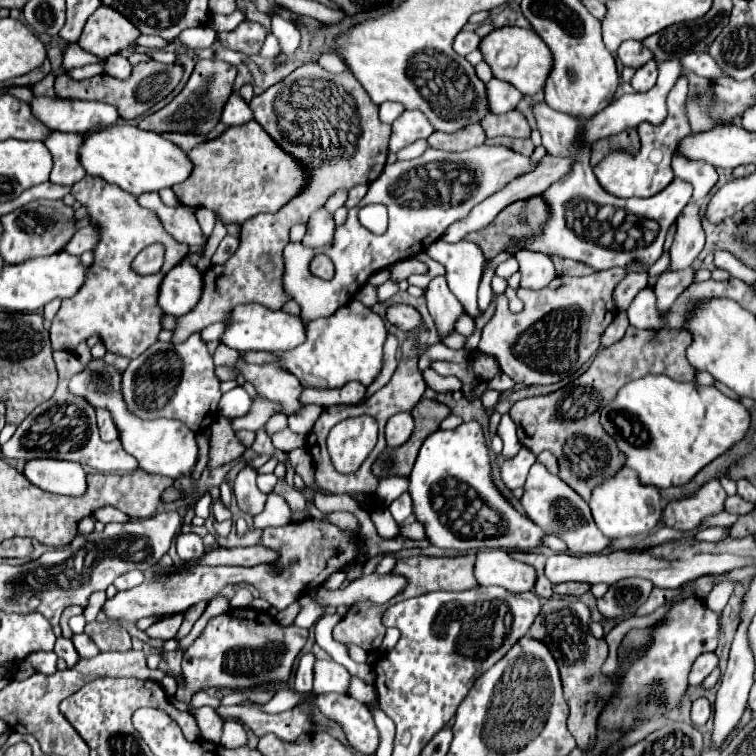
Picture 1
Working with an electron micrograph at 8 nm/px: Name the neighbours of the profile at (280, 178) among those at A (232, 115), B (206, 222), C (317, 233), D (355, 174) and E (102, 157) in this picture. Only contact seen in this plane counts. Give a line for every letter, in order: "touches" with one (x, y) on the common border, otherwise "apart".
A: touches (240, 126)
B: touches (206, 208)
C: apart
D: touches (290, 157)
E: touches (189, 173)

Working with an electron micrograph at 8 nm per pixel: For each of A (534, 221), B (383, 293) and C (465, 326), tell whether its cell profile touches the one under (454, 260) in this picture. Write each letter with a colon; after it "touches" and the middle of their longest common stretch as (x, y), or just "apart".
A: touches (476, 245)
B: apart
C: touches (469, 314)

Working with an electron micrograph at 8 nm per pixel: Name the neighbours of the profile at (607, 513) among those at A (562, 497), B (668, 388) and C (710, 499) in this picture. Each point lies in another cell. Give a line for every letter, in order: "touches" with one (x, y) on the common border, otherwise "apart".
A: touches (596, 524)
B: touches (640, 478)
C: touches (661, 514)

